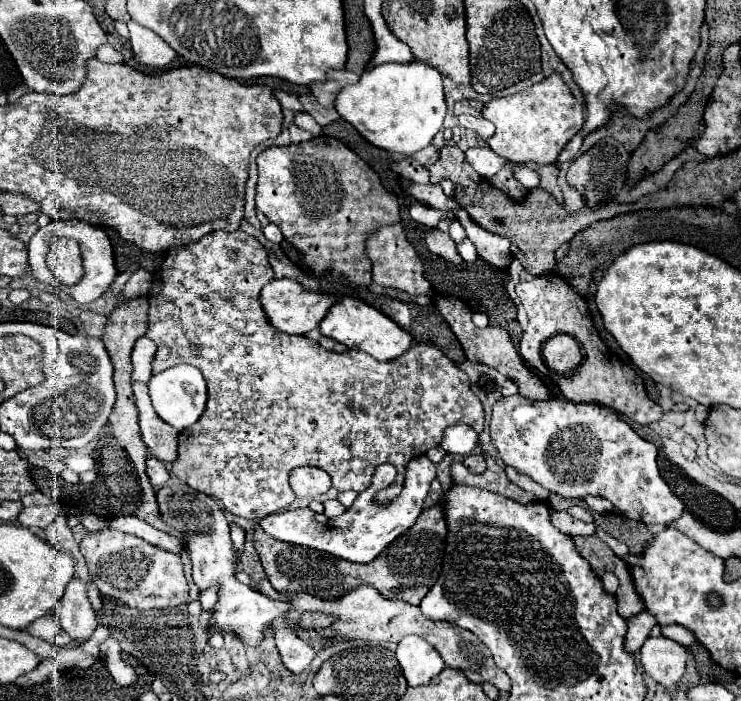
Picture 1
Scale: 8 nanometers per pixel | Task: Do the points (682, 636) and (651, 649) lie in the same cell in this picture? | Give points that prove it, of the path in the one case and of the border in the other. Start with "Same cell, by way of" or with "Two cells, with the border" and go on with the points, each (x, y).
Two cells, with the border (662, 634), (665, 637), (668, 637), (669, 639), (676, 641), (677, 643), (679, 643), (679, 645), (684, 645), (686, 648), (688, 648)

